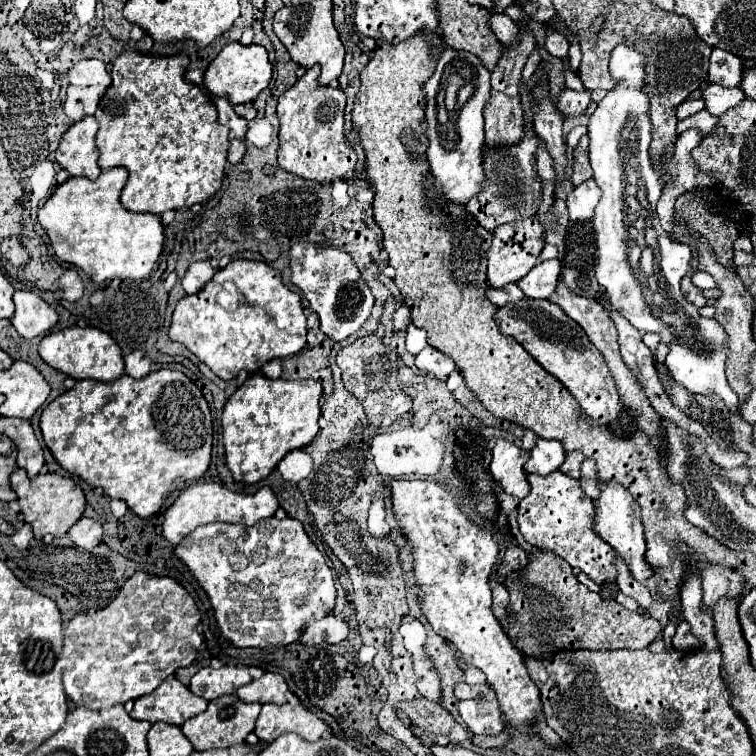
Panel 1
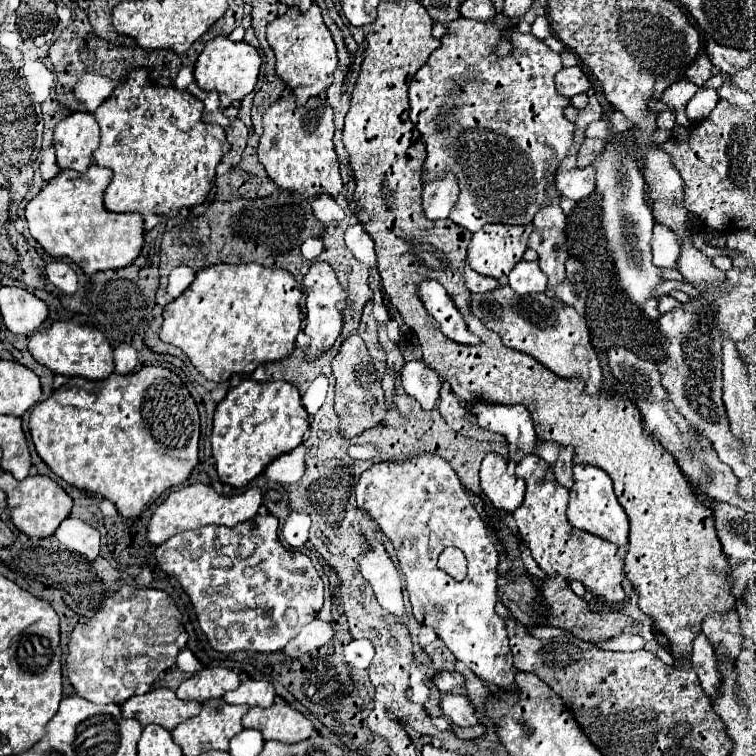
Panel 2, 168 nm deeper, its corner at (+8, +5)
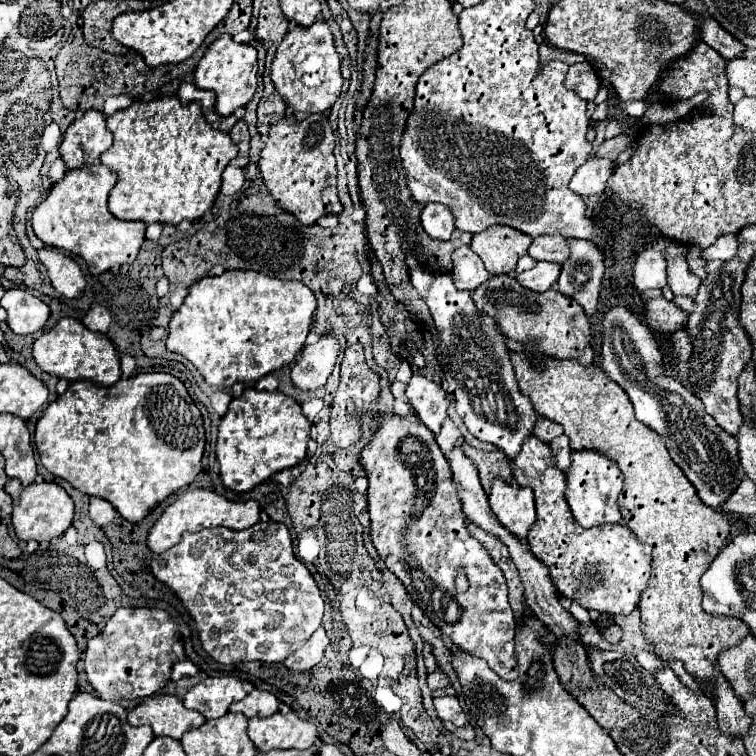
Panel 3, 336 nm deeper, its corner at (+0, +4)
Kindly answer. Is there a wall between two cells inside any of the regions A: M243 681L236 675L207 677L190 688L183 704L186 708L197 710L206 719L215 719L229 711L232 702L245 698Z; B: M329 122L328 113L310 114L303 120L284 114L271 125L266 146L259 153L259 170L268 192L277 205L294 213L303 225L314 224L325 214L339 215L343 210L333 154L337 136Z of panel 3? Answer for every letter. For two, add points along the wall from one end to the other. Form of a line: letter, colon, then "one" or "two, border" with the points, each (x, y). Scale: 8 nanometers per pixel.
A: one
B: one

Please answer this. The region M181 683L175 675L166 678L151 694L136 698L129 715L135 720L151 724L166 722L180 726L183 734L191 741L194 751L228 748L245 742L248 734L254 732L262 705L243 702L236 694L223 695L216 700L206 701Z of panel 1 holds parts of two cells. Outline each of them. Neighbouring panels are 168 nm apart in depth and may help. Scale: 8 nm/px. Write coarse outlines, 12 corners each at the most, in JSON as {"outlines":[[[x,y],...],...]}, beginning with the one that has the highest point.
{"outlines":[[[175,675],[136,698],[129,715],[183,726],[209,701]],[[236,694],[209,701],[181,731],[194,751],[228,748],[254,732],[261,707]]]}

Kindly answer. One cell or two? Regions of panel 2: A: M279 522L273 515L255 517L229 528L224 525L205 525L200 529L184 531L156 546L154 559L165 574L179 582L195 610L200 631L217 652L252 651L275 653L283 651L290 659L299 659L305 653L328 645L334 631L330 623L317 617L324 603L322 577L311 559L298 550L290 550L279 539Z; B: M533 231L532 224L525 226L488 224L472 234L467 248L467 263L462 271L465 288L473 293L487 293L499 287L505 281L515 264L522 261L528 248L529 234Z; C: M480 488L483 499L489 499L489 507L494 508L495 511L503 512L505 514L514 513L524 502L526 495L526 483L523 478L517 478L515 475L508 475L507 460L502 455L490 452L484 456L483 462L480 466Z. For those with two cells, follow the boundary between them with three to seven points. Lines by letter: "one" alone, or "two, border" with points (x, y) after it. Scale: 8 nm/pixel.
A: two, border (316, 618), (309, 621), (282, 648), (283, 650)
B: two, border (468, 263), (474, 270), (487, 276), (493, 276), (501, 282)
C: one

